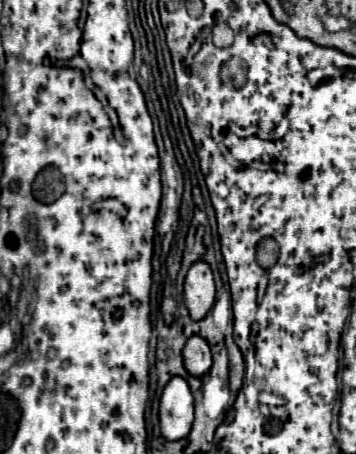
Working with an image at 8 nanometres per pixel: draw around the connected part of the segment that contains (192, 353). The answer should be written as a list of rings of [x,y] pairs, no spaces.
[[[194,335],[186,341],[186,347],[182,351],[182,357],[184,357],[184,367],[190,375],[194,377],[202,377],[210,371],[210,365],[212,365],[212,353],[210,353],[210,347],[208,343]]]

